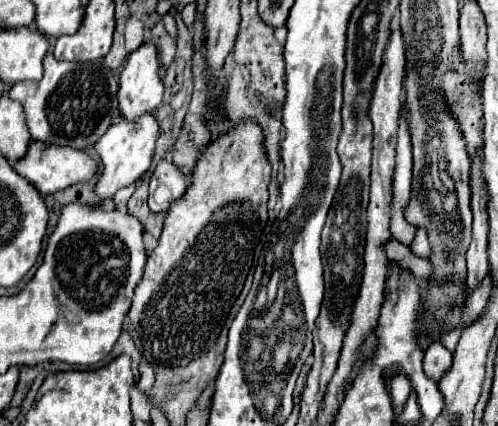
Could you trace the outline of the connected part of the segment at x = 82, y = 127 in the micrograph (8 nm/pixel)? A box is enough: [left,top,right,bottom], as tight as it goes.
[9,52,119,150]

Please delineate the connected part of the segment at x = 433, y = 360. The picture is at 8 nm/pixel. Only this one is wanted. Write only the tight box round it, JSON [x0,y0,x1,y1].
[423,340,451,382]

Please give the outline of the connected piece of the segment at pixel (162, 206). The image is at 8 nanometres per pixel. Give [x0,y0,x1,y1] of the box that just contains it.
[149,160,187,212]

